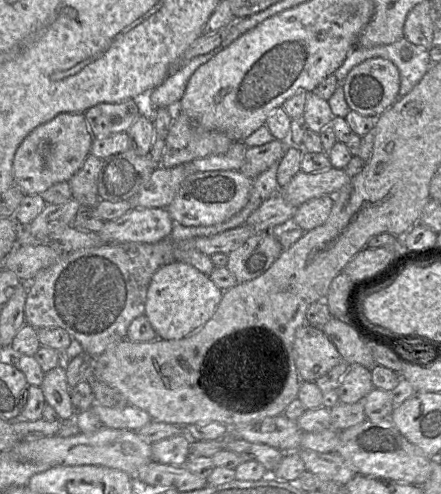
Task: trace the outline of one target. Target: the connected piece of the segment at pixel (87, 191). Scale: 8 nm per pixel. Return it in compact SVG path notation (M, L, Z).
M89 154L82 167L68 181L72 197L83 208L93 209L100 201L97 179L102 167L102 160Z

